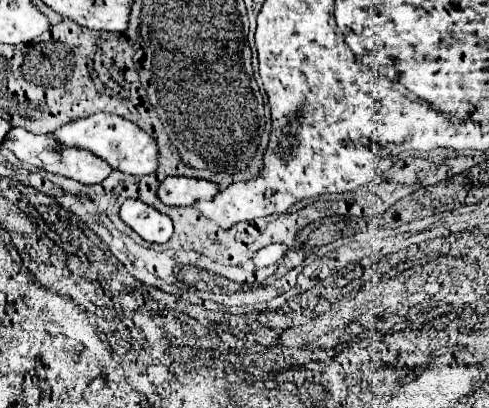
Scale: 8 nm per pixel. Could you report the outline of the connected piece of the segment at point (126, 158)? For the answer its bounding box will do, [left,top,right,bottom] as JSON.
[48,113,158,175]

